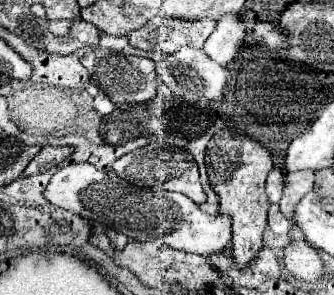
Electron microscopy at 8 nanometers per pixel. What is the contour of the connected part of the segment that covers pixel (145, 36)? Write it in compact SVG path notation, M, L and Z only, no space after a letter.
M157 16L145 26L129 34L129 44L139 50L175 52L181 46L201 48L215 30L213 20L175 20L171 16Z

